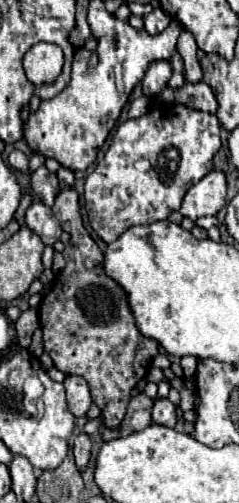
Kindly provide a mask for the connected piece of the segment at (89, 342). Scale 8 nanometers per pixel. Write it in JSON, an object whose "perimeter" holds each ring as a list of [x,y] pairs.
{"perimeter":[[[62,189],[52,205],[52,211],[58,217],[62,229],[66,233],[70,233],[70,241],[68,241],[66,249],[62,251],[62,255],[66,259],[66,267],[56,277],[56,281],[52,283],[52,289],[44,295],[44,299],[38,307],[40,325],[44,331],[44,351],[52,357],[56,369],[60,369],[66,375],[80,375],[86,379],[86,383],[90,385],[90,391],[92,391],[92,401],[102,411],[104,427],[116,429],[124,421],[126,407],[130,401],[130,391],[136,387],[136,383],[140,379],[146,377],[150,361],[158,355],[158,343],[154,339],[144,337],[136,329],[124,289],[118,287],[112,279],[108,279],[104,275],[104,255],[82,225],[76,191]]]}

